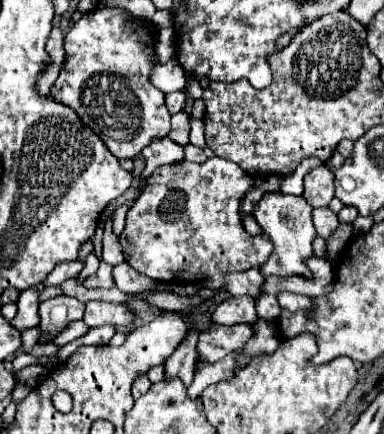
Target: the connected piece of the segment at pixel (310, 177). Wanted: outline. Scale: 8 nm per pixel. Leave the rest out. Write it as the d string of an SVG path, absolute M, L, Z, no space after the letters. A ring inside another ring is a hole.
M321 164L305 174L303 198L313 206L321 208L333 200L333 172Z

